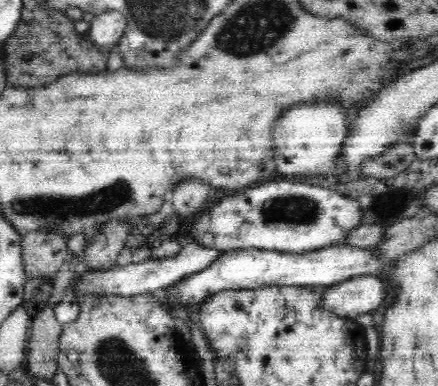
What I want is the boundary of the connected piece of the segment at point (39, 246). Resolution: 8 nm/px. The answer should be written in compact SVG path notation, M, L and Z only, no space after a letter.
M32 231L21 236L22 261L27 277L53 279L71 251L66 244L68 237L47 231Z

